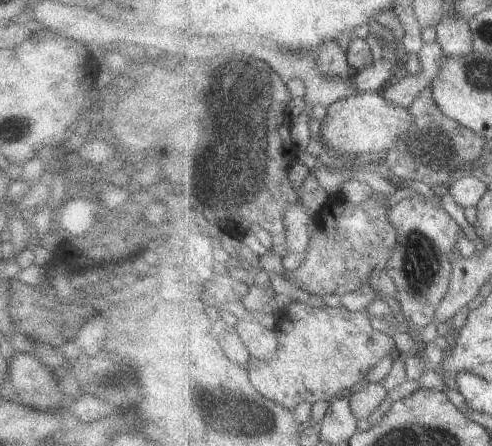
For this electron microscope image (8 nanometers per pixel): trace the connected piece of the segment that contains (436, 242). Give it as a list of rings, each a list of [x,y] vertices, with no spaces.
[[[422,192],[403,198],[390,210],[390,218],[400,238],[386,269],[398,286],[395,298],[407,317],[405,322],[410,325],[408,334],[415,339],[414,353],[426,358],[423,352],[425,344],[417,337],[417,332],[436,322],[437,308],[449,294],[453,275],[452,257],[458,251],[459,237],[464,236],[462,224],[437,204],[431,193],[426,195]]]

